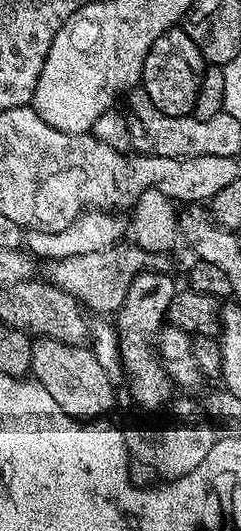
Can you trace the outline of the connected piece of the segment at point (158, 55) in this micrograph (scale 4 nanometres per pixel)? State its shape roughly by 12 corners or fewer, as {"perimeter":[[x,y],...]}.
{"perimeter":[[181,27],[148,50],[140,86],[169,116],[193,113],[208,65]]}

